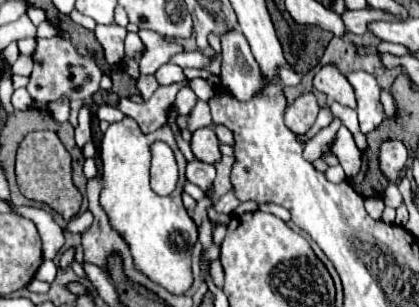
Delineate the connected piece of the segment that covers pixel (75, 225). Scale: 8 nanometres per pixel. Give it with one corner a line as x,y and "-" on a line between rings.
87,211
87,213
81,213
81,215
77,215
77,217
73,217
73,219
69,221
69,225
65,227
65,231
77,231
77,233
83,233
83,231
89,229
91,221
93,221
93,215
91,215
89,211

